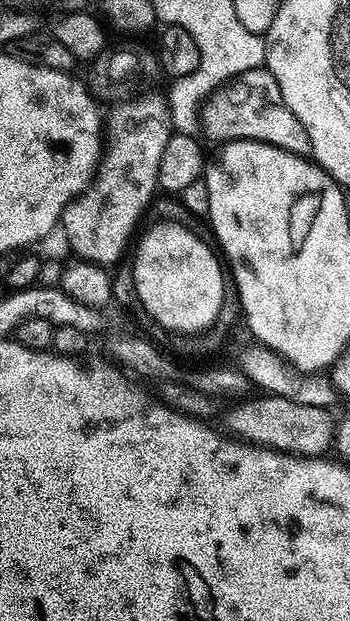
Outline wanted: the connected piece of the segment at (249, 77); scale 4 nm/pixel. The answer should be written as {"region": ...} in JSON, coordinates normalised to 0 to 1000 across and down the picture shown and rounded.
{"region":[[[754,106],[709,113],[614,147],[600,166],[574,176],[574,211],[617,232],[720,224],[860,253],[877,253],[889,242],[866,200],[811,167],[789,126]]]}

